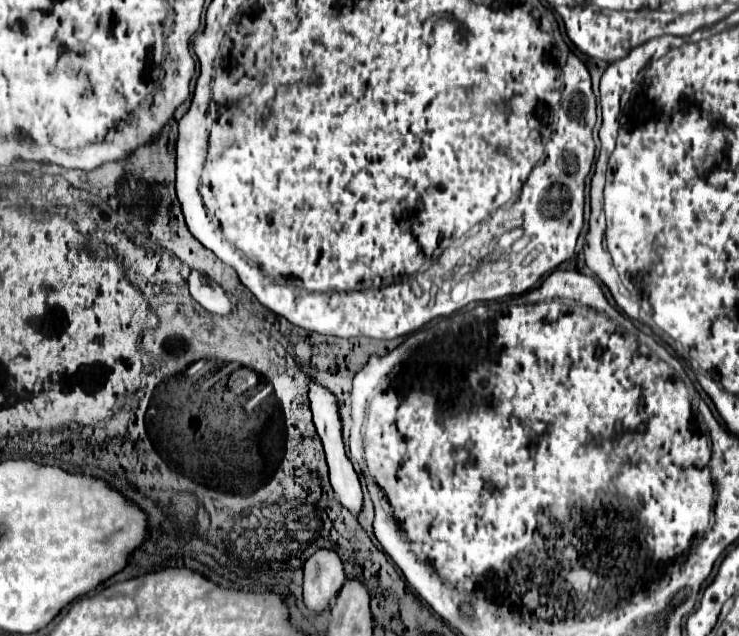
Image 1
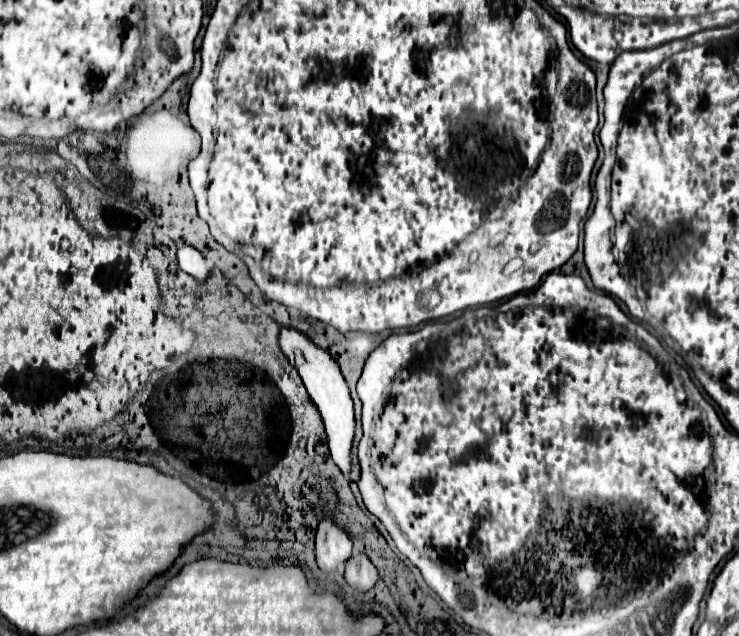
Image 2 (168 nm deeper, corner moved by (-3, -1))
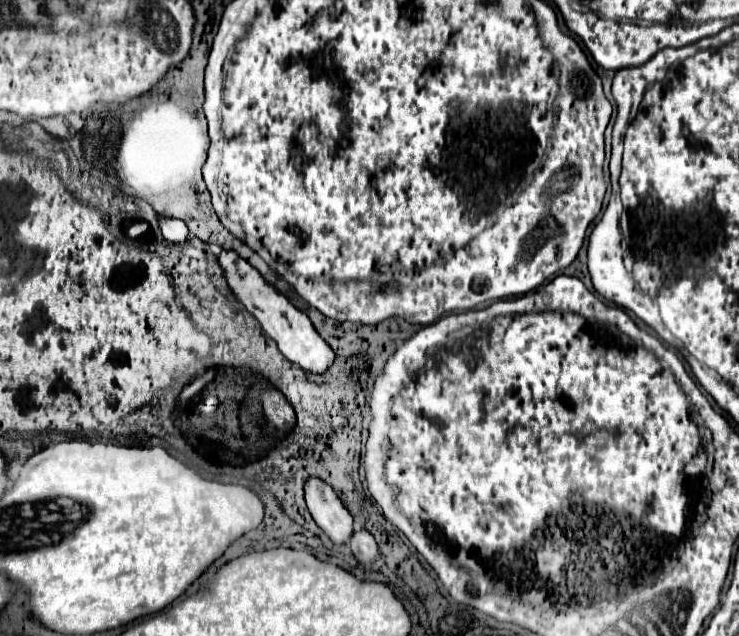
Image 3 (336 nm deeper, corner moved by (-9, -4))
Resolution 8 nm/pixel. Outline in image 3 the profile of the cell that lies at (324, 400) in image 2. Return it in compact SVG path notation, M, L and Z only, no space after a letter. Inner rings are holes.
M220 249L216 253L216 259L220 261L220 267L226 271L226 279L228 279L232 295L258 319L262 329L276 341L280 353L288 361L298 363L300 367L314 371L314 373L322 373L324 369L328 369L332 365L334 351L318 335L318 331L314 329L314 325L306 313L302 313L298 307L294 307L286 299L286 295L282 295L276 287L270 287L270 283L266 283L262 279L262 275L254 267L250 267L250 263L246 263L240 255L236 255L236 251ZM240 273L242 273L242 279L240 279Z

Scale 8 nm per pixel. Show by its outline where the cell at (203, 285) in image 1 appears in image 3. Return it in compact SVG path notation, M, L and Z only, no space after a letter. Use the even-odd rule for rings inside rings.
M158 215L158 227L162 231L162 235L172 241L172 243L182 243L188 237L188 227L182 219L174 219L174 217L164 217Z

